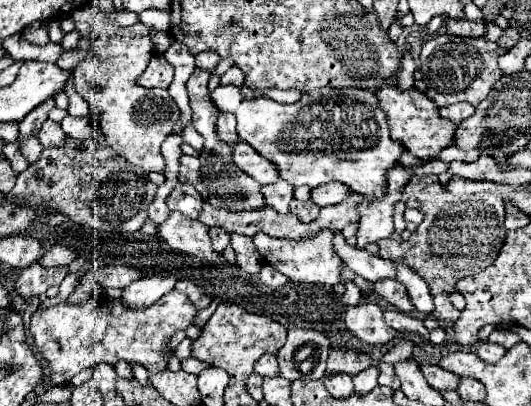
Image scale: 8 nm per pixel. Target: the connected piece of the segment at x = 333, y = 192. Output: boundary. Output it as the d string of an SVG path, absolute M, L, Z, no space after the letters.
M331 181L325 185L319 185L311 191L311 199L313 203L317 203L319 207L327 207L327 205L339 205L343 201L347 201L351 195L351 189L343 183Z

